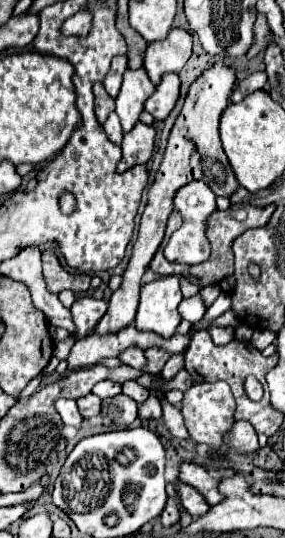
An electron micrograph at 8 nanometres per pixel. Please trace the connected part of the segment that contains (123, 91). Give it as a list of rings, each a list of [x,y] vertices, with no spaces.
[[[144,67],[132,71],[124,71],[124,81],[120,87],[120,93],[116,97],[116,113],[122,121],[122,129],[128,133],[134,123],[138,121],[138,115],[144,111],[144,101],[154,93],[154,83],[150,83]]]

